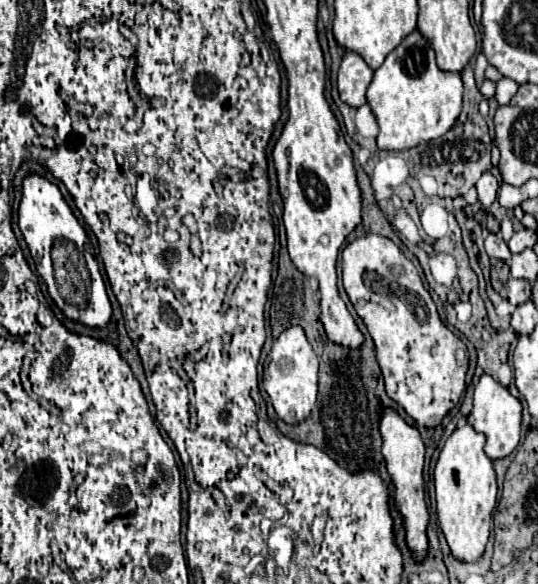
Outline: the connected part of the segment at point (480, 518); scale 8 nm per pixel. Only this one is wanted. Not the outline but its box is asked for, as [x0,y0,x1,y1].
[434,423,498,563]

